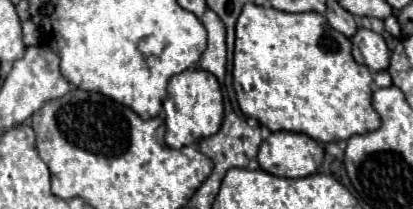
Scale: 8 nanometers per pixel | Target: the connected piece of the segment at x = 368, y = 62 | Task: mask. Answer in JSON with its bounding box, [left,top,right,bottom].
[350,27,390,71]

